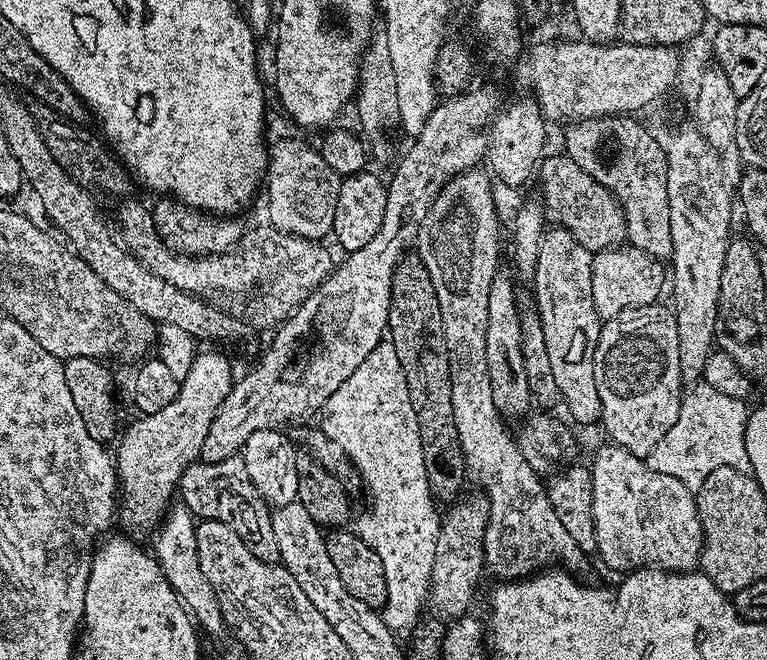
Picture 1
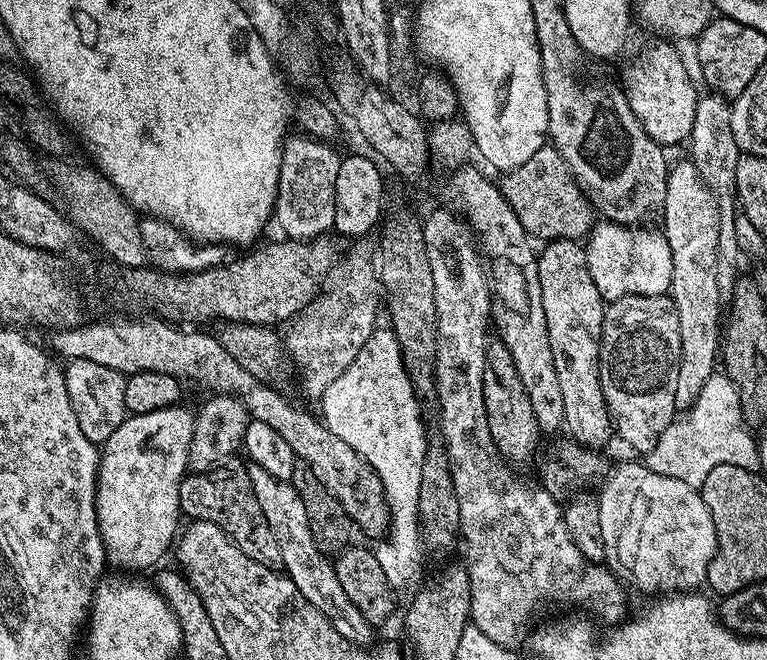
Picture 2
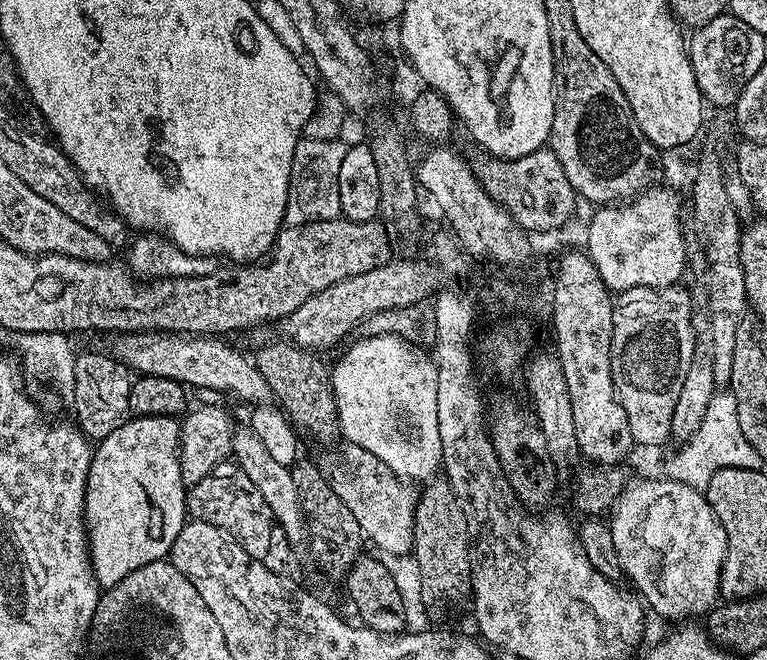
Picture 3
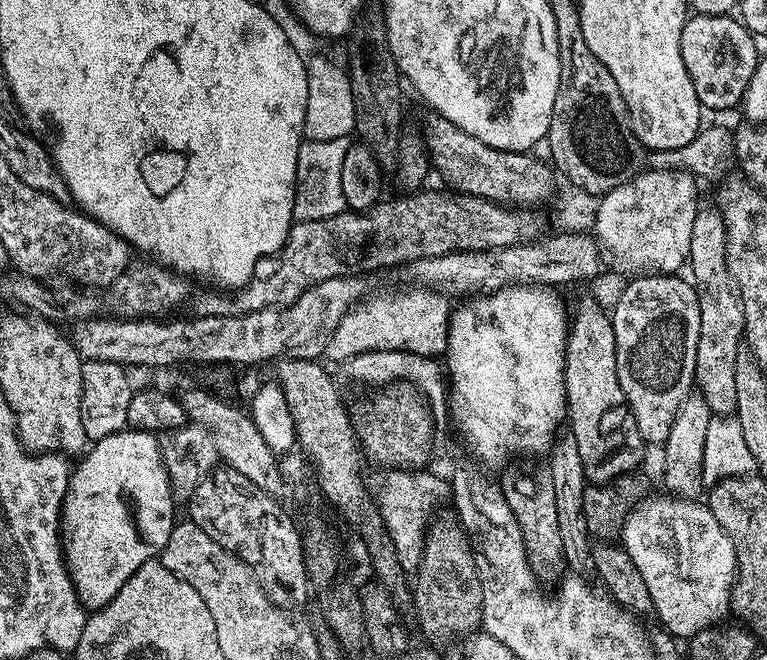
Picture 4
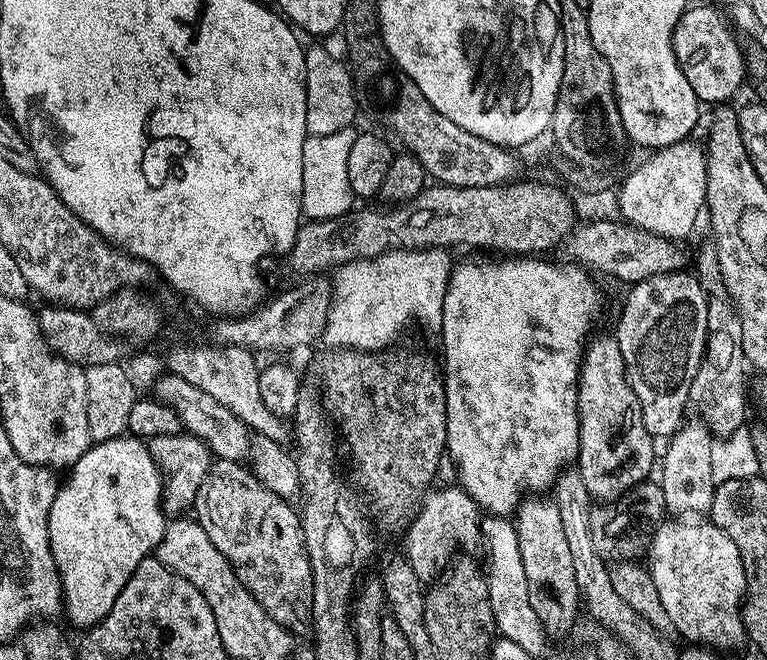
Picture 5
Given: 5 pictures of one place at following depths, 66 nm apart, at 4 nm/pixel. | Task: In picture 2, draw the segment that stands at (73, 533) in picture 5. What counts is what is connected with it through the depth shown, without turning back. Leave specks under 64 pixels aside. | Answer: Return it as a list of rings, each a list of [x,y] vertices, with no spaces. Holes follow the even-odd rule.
[[[172,404],[168,408],[162,410],[150,410],[146,414],[128,414],[125,415],[122,426],[118,426],[118,430],[114,430],[114,434],[110,434],[110,438],[104,441],[102,451],[100,452],[100,473],[96,475],[96,517],[100,523],[100,533],[102,534],[102,542],[104,543],[104,555],[109,565],[117,564],[117,569],[128,570],[124,568],[148,568],[151,564],[156,564],[168,552],[168,547],[173,547],[174,541],[178,536],[178,528],[176,532],[176,523],[182,520],[180,510],[180,483],[184,481],[186,473],[189,471],[188,455],[190,454],[190,444],[192,435],[194,434],[195,415],[190,411],[187,412],[184,406],[180,404]]]

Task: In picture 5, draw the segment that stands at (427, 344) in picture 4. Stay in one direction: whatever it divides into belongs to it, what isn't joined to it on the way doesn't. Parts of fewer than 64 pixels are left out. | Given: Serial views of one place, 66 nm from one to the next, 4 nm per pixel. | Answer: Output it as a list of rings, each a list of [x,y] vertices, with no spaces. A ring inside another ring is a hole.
[[[429,248],[429,249],[392,249],[389,252],[384,252],[381,256],[376,256],[374,259],[356,260],[354,263],[346,263],[342,267],[335,269],[332,276],[333,299],[331,308],[328,311],[327,324],[324,327],[323,343],[333,349],[353,349],[363,352],[382,352],[392,342],[396,341],[402,332],[411,324],[412,320],[422,322],[423,326],[438,332],[442,322],[442,306],[445,305],[445,294],[448,289],[453,260],[450,260],[451,253],[447,249]]]

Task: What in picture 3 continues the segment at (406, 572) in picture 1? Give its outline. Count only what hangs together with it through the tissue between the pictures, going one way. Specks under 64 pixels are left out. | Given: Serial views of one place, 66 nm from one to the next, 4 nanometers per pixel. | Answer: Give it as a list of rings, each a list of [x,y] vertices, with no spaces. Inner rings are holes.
[[[378,333],[376,335],[365,335],[365,340],[356,340],[341,356],[340,361],[336,365],[331,365],[330,379],[332,381],[332,393],[336,399],[336,423],[338,432],[341,437],[349,444],[357,444],[362,446],[362,450],[370,450],[370,454],[374,454],[374,458],[382,458],[382,462],[386,462],[386,466],[390,466],[390,470],[395,476],[400,477],[405,482],[423,482],[433,475],[441,467],[442,464],[442,438],[438,434],[438,370],[436,369],[435,359],[431,355],[428,356],[420,348],[415,348],[411,344],[411,339],[405,338],[403,335],[394,333]]]

